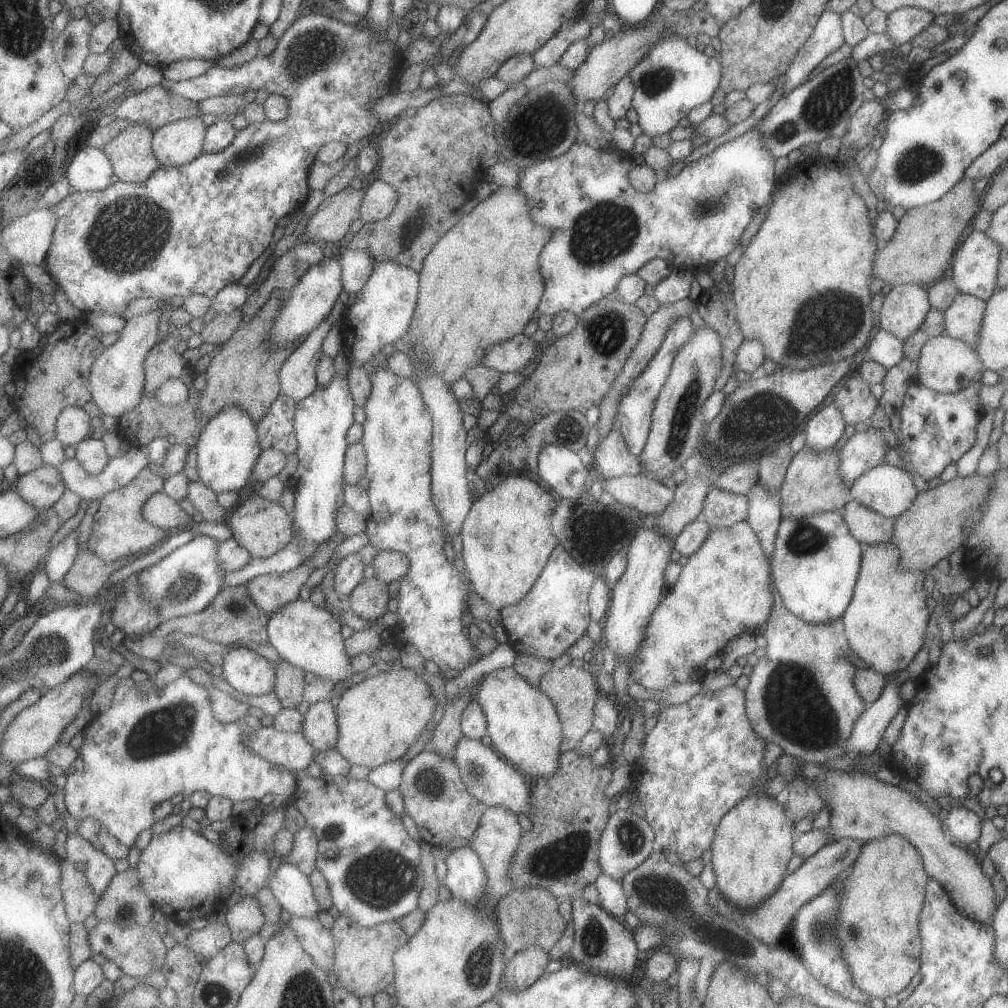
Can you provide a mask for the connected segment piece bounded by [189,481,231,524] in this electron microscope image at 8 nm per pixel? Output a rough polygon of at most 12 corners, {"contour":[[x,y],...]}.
{"contour":[[203,482],[190,484],[190,500],[206,521],[229,524],[218,493]]}

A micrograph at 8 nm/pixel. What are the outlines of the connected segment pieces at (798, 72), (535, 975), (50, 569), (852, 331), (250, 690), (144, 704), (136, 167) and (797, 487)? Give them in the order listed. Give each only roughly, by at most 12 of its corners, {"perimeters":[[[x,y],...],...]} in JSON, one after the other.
{"perimeters":[[[826,10],[785,72],[784,95],[844,44],[838,12]],[[542,946],[511,955],[503,990],[522,992],[546,976],[552,956]],[[77,531],[62,539],[43,567],[52,583],[66,583],[80,554]],[[845,160],[777,185],[734,266],[747,340],[790,370],[874,328]],[[244,646],[224,655],[224,675],[252,696],[275,692],[268,658]],[[184,674],[124,678],[82,724],[67,810],[131,849],[176,794],[293,802]],[[132,123],[104,150],[122,181],[142,183],[162,167],[156,129]],[[840,445],[804,446],[779,492],[783,518],[844,508]]]}

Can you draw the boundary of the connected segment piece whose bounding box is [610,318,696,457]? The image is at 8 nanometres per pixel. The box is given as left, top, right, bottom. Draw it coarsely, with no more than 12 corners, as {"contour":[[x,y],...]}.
{"contour":[[689,318],[674,320],[646,370],[624,388],[611,430],[640,456],[656,399],[678,350],[692,340]]}

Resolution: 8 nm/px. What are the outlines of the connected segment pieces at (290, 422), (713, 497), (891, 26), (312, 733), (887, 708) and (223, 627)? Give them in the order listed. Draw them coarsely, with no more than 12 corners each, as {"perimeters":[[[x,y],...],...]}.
{"perimeters":[[[283,392],[259,424],[264,449],[301,447],[299,403]],[[712,486],[701,518],[730,528],[747,520],[748,496]],[[904,7],[888,15],[887,35],[899,47],[933,23],[935,14]],[[316,698],[305,734],[318,751],[338,749],[341,724],[331,701]],[[888,681],[868,703],[846,742],[844,757],[877,750],[894,716],[908,704]],[[248,583],[225,587],[200,614],[166,621],[172,632],[225,645],[271,642],[271,615]]]}

